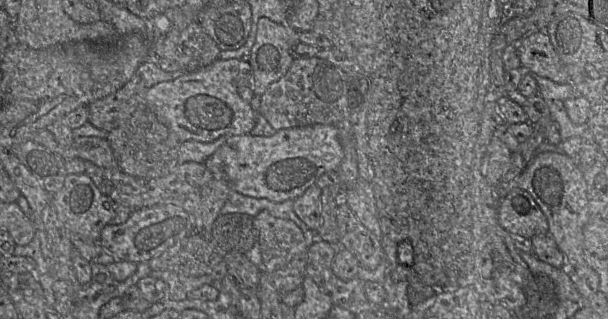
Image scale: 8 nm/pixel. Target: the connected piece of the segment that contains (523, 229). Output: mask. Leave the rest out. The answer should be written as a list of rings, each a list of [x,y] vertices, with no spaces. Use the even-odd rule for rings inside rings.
[[[515,189],[499,199],[498,220],[501,227],[514,238],[531,239],[548,234],[548,222],[532,196]]]

